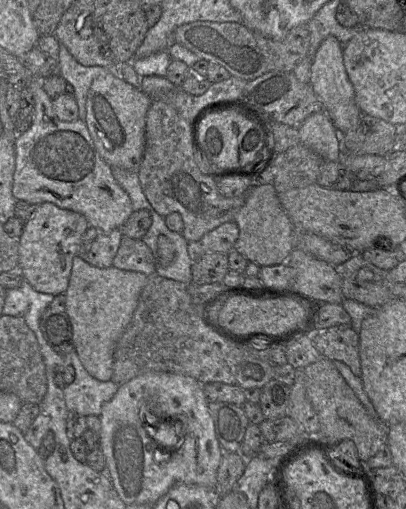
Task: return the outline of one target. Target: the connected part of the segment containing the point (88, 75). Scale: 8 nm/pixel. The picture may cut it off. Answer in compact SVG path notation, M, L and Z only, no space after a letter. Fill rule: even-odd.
M60 45L57 57L58 75L63 77L73 87L79 109L79 119L85 120L87 94L93 81L106 73L113 73L114 70L101 66L84 66L78 63L68 50Z

